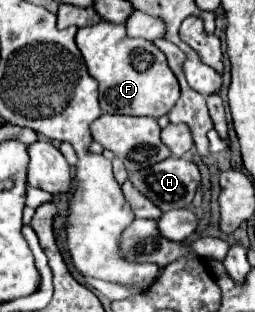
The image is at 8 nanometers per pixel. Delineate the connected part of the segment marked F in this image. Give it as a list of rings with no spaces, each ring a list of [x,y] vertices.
[[[98,22],[94,26],[78,28],[76,44],[82,52],[86,68],[100,84],[100,108],[106,114],[126,114],[116,110],[130,110],[128,116],[160,118],[180,98],[180,86],[174,72],[168,68],[164,52],[144,38],[128,38],[124,24]]]

